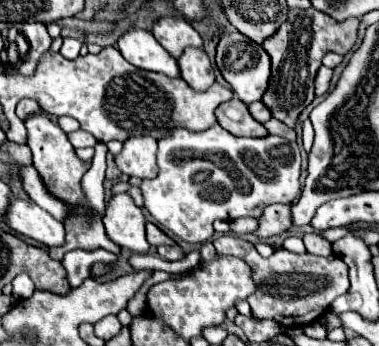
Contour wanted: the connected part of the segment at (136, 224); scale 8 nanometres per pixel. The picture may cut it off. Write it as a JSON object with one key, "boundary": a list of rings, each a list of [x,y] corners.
{"boundary":[[[118,194],[110,198],[102,222],[108,238],[120,248],[136,254],[146,254],[150,250],[150,244],[144,234],[146,218],[128,194]]]}

